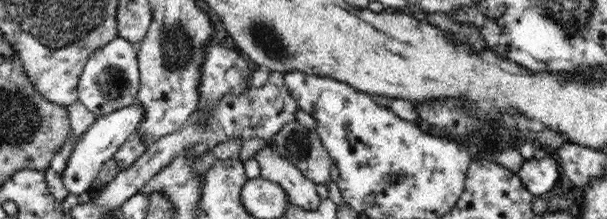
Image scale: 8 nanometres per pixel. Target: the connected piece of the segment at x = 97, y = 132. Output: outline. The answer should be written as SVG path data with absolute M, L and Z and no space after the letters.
M138 102L117 109L108 115L97 116L96 121L88 127L88 131L78 139L68 159L68 166L61 175L64 185L69 193L79 196L81 193L90 191L97 184L97 174L102 166L117 152L117 149L136 132L147 115L143 106Z

